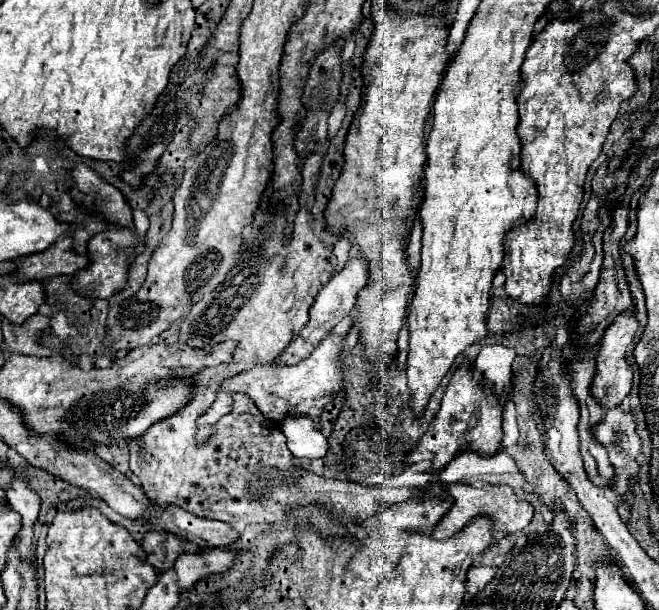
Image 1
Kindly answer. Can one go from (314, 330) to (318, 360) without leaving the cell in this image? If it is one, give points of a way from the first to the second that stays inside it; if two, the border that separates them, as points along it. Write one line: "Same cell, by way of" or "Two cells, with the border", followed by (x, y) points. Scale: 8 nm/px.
Two cells, with the border (275, 363), (281, 367), (299, 364), (312, 354), (316, 346), (324, 338), (331, 334)

